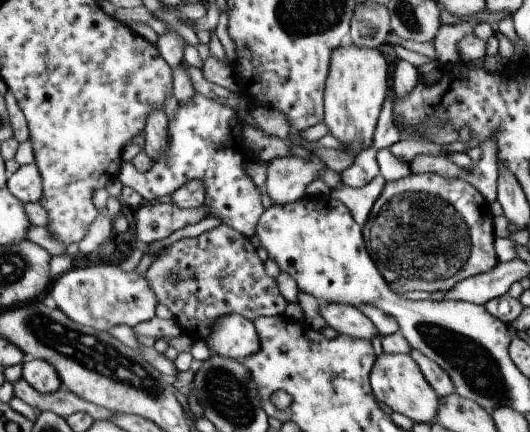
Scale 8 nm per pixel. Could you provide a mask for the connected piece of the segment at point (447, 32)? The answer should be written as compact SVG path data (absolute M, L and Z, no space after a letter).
M460 21L460 23L440 26L440 29L434 35L432 39L432 45L434 45L434 51L436 53L439 63L454 63L459 59L457 51L454 49L456 43L464 37L464 35L470 35L473 33L474 25L477 25L480 21Z

